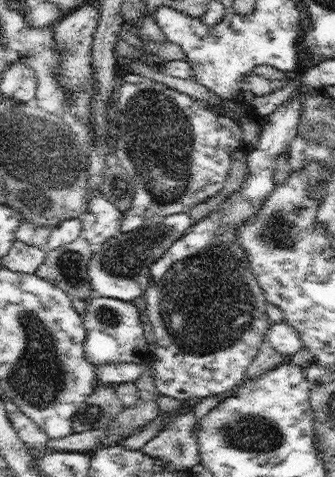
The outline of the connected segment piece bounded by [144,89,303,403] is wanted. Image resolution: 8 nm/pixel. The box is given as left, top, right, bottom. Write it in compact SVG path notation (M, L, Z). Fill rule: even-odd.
M301 89L296 90L296 94L293 97L290 97L283 102L274 112L272 112L272 114L268 115L264 119L264 123L261 126L258 145L254 151L250 152L250 155L247 155L249 172L247 179L244 181L243 187L238 192L231 194L229 198L226 199L219 208L217 208L217 210L211 212L204 220L194 223L192 225L192 229L190 229L188 233L184 234L184 236L180 237L176 243L172 244L172 247L166 251L166 255L162 255L162 257L160 257L160 259L150 268L151 279L148 289L146 289L146 293L144 293L144 299L146 302L147 315L153 328L154 336L157 340L156 350L151 354L153 369L155 370L155 387L164 397L176 398L176 400L183 400L187 403L192 403L193 401L199 401L208 396L212 396L213 394L221 396L224 392L230 391L231 388L240 385L242 381L245 380L247 369L257 357L261 344L267 336L270 322L266 312L266 297L264 297L264 291L262 291L256 277L254 277L254 273L250 271L250 265L248 265L248 259L246 259L246 252L244 252L242 245L240 245L240 241L238 241L236 230L242 227L244 221L247 221L258 212L258 209L262 206L266 197L270 196L270 193L276 186L274 182L275 158L284 149L290 146L294 137L297 135L301 112L303 109L301 96L298 94L298 91L300 90Z

